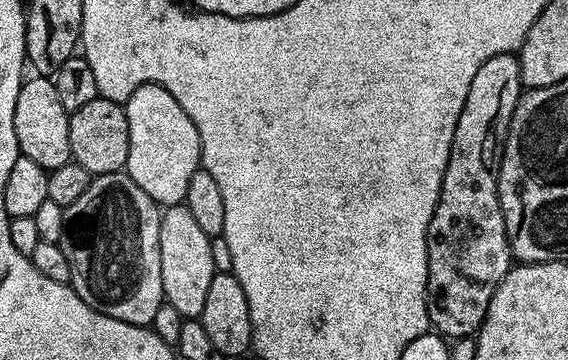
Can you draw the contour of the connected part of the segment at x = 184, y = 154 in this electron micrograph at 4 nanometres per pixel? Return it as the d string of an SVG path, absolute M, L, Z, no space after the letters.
M137 83L123 109L130 133L127 175L161 208L183 203L186 189L190 189L190 177L202 167L200 138L194 121L186 117L186 109L162 85L153 83Z

